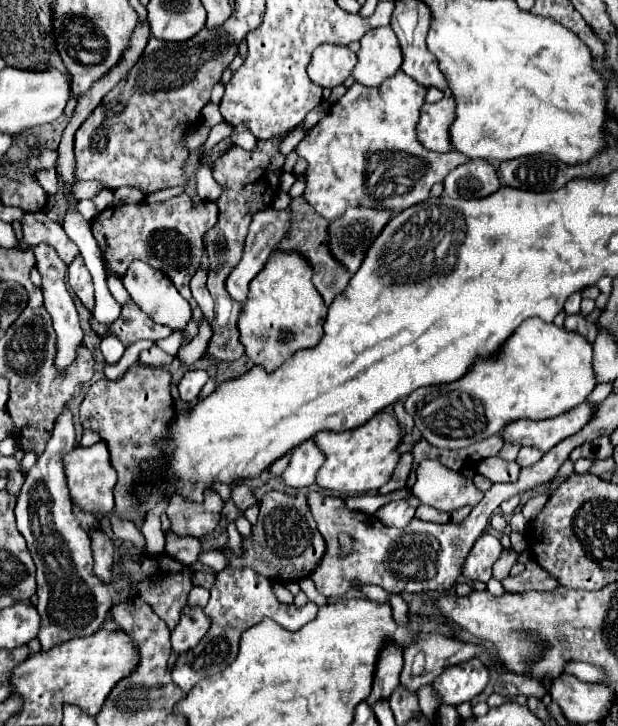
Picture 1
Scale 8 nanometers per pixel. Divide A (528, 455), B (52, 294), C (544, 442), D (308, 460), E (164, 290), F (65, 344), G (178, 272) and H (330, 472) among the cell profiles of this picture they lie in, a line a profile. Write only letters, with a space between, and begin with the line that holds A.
A
B F
C
D
E
G
H

